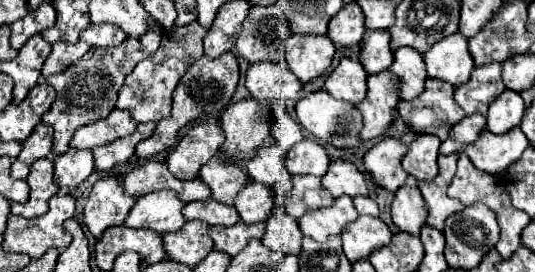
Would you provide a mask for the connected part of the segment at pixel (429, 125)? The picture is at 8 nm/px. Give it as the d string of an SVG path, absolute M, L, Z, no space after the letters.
M427 78L425 92L409 102L401 100L397 112L413 132L433 134L447 140L449 128L465 116L453 100L453 90L451 84Z

